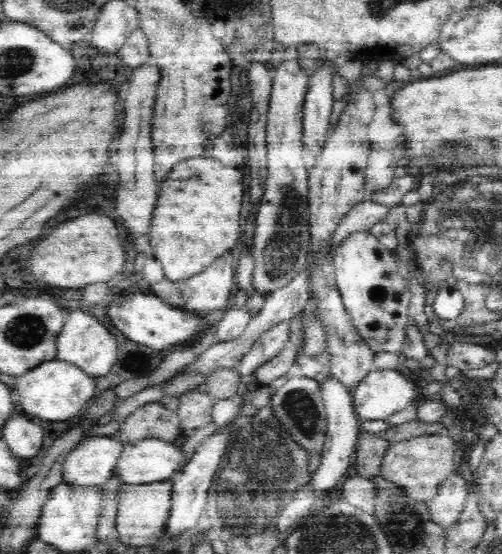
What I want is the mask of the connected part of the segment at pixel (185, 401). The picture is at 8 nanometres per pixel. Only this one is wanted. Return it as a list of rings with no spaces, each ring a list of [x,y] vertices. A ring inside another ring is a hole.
[[[198,390],[180,395],[176,413],[179,415],[181,428],[189,430],[211,423],[211,412],[217,400],[208,392]]]

